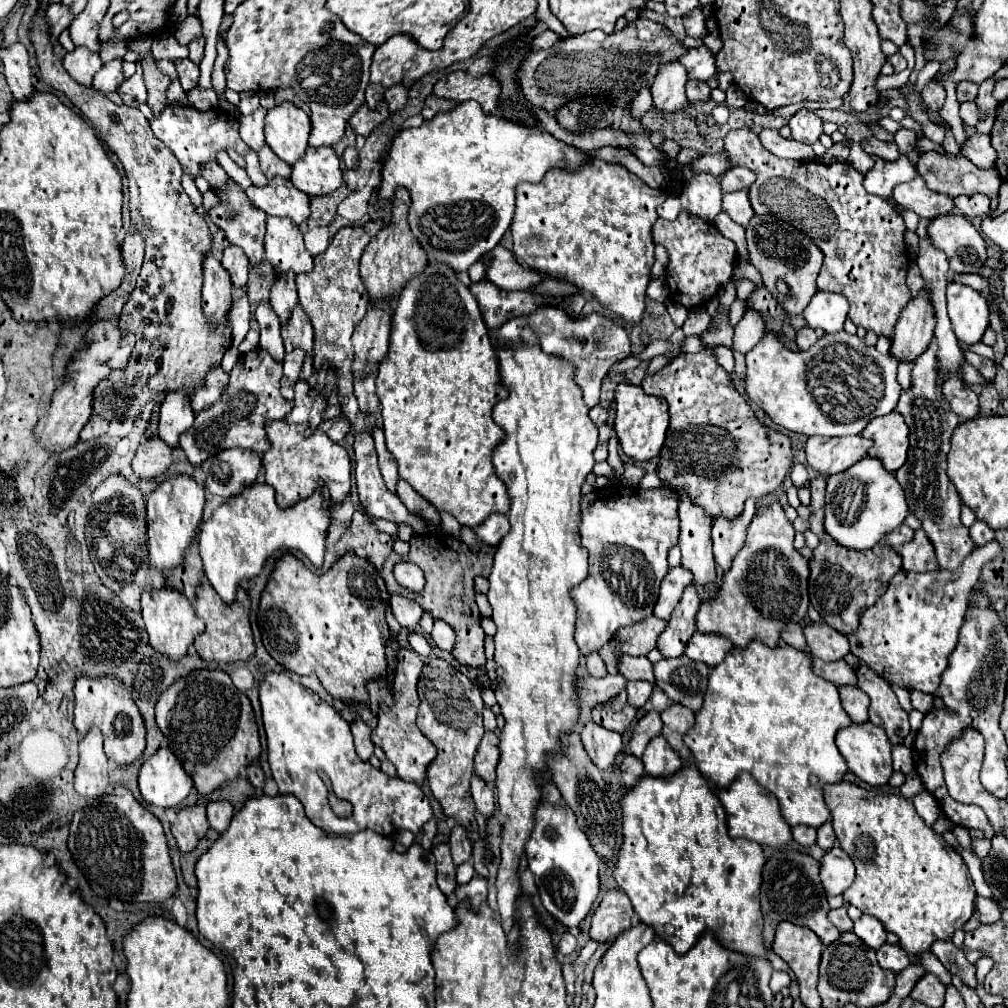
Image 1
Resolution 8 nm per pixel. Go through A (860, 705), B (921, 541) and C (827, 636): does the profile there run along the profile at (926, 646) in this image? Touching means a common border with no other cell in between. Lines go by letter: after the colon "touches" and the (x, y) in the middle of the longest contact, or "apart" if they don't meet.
A: apart
B: touches (919, 572)
C: touches (849, 643)

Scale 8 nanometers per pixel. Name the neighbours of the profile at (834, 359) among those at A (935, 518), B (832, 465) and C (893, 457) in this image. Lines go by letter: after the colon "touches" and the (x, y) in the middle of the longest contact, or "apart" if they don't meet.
A: touches (898, 399)
B: touches (835, 436)
C: touches (874, 418)

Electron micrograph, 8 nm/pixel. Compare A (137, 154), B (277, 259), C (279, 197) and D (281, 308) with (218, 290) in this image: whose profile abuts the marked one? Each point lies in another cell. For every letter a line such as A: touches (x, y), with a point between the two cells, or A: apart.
A: touches (200, 294)
B: apart
C: apart
D: apart

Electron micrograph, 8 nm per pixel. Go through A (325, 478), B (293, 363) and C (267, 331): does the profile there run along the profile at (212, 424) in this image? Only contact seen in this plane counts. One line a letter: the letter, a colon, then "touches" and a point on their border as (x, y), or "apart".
A: touches (267, 435)
B: touches (280, 386)
C: touches (270, 354)

